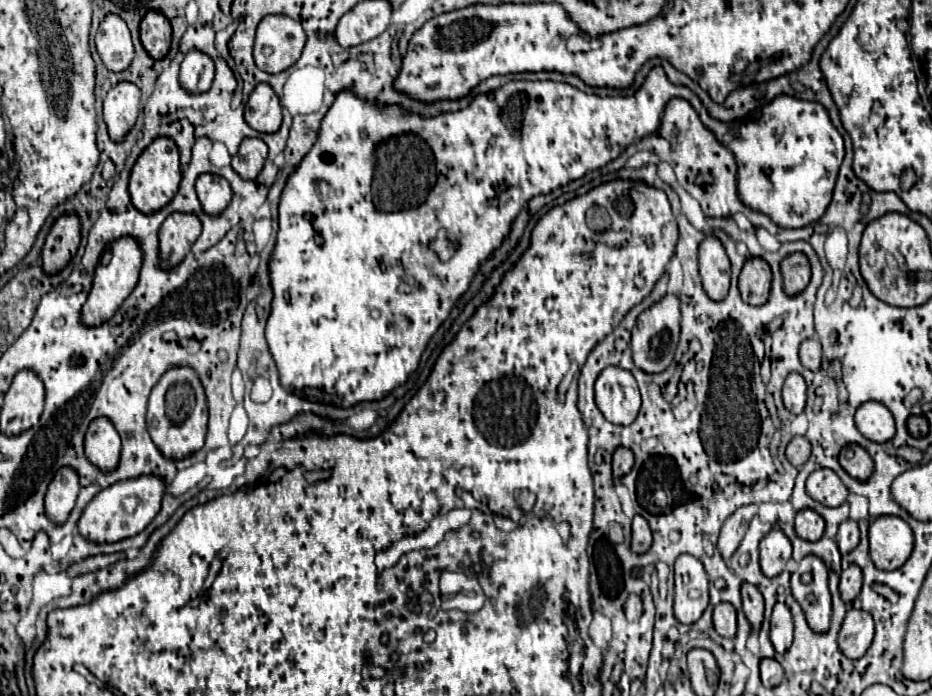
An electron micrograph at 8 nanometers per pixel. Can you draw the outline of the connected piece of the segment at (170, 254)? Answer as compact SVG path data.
M172 213L160 227L160 263L174 267L184 259L202 231L202 223L194 213Z

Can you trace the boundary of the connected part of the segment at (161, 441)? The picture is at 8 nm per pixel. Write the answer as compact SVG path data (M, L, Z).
M188 365L170 367L154 385L148 399L148 433L158 449L170 459L182 459L202 449L208 425L208 405L200 377Z

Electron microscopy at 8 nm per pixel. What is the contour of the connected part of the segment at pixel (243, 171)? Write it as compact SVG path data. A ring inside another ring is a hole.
M248 137L240 143L238 153L232 157L232 169L242 179L256 179L256 175L262 171L266 155L268 155L266 143L262 139Z

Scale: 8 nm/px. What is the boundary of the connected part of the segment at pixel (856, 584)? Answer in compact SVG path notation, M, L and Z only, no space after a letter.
M850 563L844 567L844 571L840 575L840 595L842 595L844 603L850 605L858 597L860 589L862 589L862 569L858 565Z

